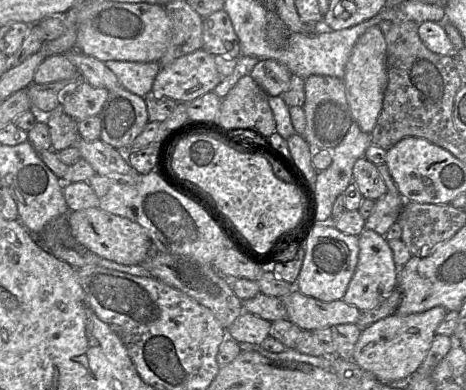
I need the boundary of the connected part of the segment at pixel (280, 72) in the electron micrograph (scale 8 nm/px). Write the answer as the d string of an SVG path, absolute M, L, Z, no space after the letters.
M266 59L254 66L250 76L268 96L281 96L290 85L292 73L282 63Z

